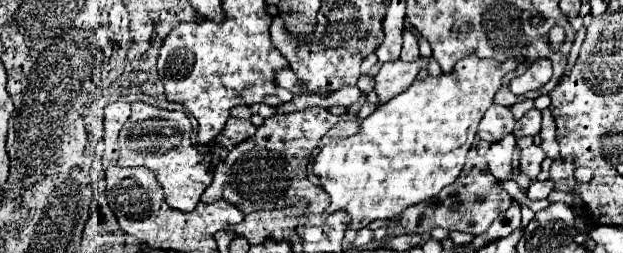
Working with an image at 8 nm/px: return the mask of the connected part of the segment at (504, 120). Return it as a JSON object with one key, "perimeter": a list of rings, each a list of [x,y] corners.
{"perimeter":[[[490,105],[490,109],[486,111],[486,115],[482,117],[480,125],[478,125],[478,137],[486,139],[486,141],[500,141],[502,137],[506,137],[508,133],[512,133],[514,129],[514,115],[510,111],[510,107],[502,107],[502,105]]]}

